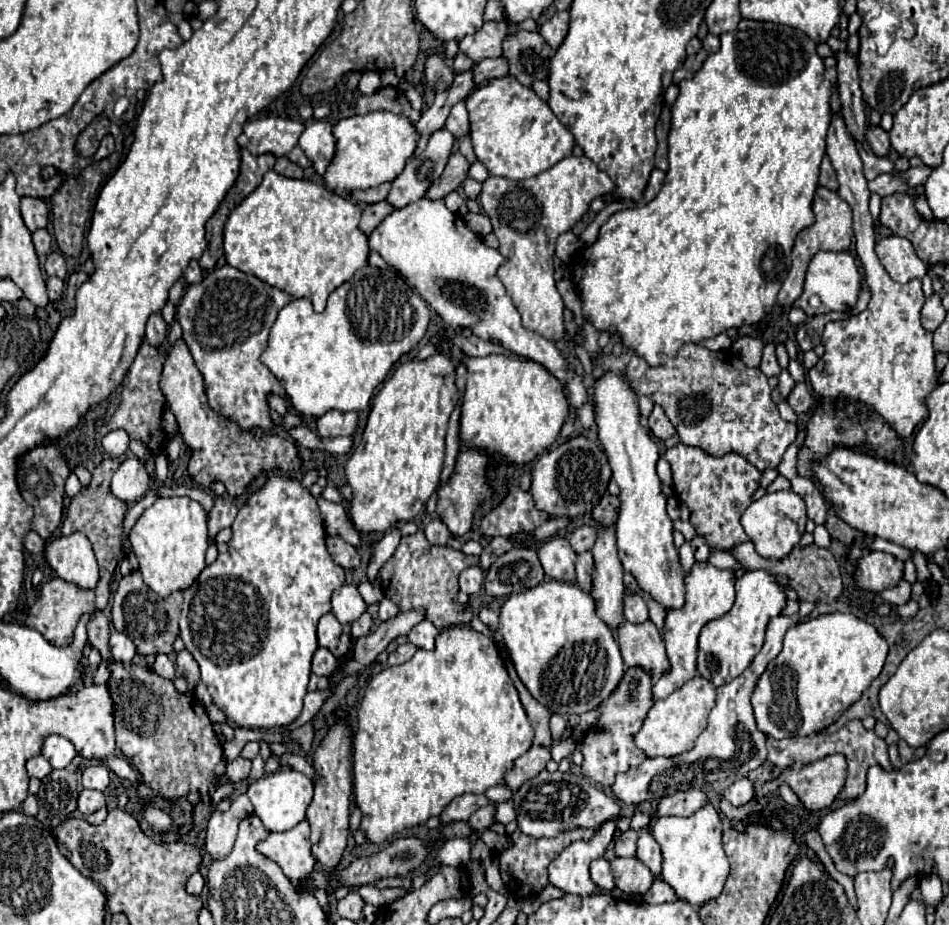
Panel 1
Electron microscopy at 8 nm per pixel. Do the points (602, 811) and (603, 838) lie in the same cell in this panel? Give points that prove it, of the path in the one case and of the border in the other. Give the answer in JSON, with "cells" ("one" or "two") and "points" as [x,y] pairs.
{"cells":"two","points":[[597,829],[601,825],[606,824],[607,821],[617,820]]}

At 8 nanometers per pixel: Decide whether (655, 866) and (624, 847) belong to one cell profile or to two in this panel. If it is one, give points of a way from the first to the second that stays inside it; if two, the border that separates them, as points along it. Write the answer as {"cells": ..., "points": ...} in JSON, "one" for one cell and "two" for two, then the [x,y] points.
{"cells":"two","points":[[636,856],[637,843],[640,837],[638,831]]}

